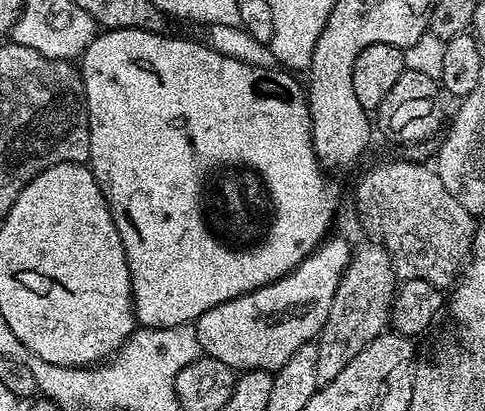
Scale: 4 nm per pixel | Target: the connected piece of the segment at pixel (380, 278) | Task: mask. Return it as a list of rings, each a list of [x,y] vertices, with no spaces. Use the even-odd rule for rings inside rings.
[[[368,240],[365,246],[356,246],[346,272],[340,274],[338,292],[334,292],[334,304],[330,304],[330,316],[315,339],[318,352],[317,383],[334,380],[370,340],[385,333],[390,322],[392,299],[398,289],[396,269],[392,266],[392,257],[375,240]]]

